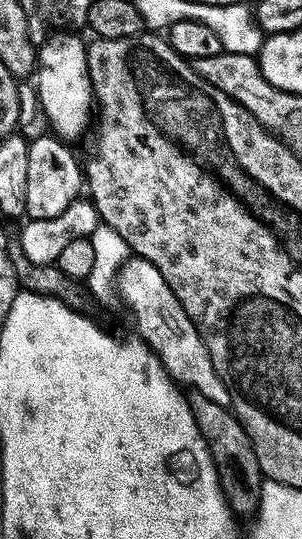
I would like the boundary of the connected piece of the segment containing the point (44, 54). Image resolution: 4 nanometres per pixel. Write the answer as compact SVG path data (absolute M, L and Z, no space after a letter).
M60 30L38 48L38 67L35 69L36 96L46 119L52 123L51 131L57 137L72 142L83 130L94 104L92 83L88 78L88 49L75 31Z

